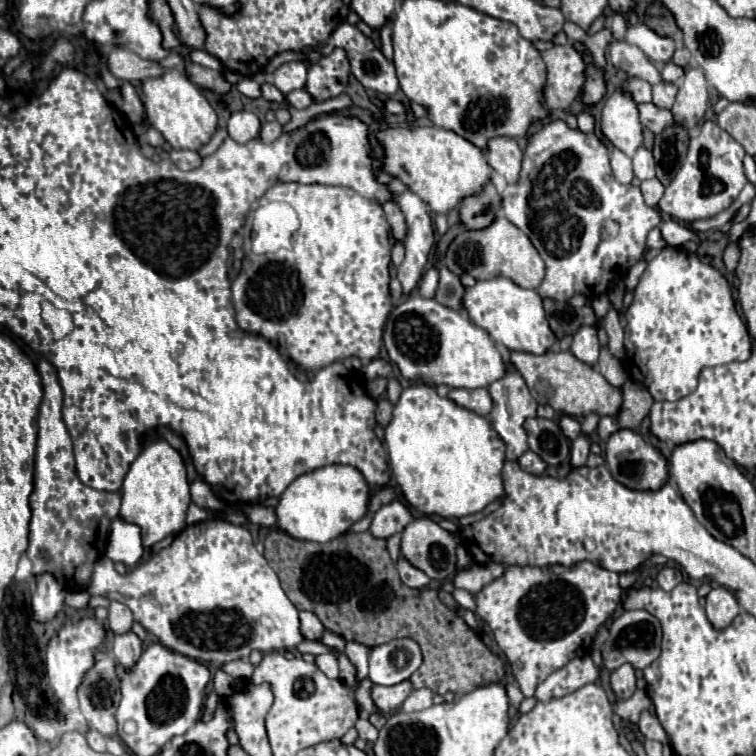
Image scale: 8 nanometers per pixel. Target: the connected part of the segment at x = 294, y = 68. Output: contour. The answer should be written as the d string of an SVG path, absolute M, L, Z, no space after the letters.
M290 61L290 63L284 63L280 69L276 69L274 85L282 93L290 93L290 91L302 89L306 85L306 77L308 77L308 67L302 61Z

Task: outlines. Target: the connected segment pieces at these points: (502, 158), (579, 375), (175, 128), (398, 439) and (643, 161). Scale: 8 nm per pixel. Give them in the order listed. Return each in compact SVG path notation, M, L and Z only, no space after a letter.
M506 135L492 137L488 141L486 151L488 151L488 159L494 171L504 175L508 183L516 183L518 173L520 173L520 163L522 163L522 149L518 147L516 139L506 137Z
M548 351L546 355L532 353L510 353L510 365L524 377L532 397L540 405L550 405L556 411L564 411L566 415L582 417L588 413L596 415L616 415L622 403L622 391L610 387L610 383L590 365L576 359L570 351Z
M168 69L158 77L144 79L142 93L144 93L144 107L150 127L158 129L174 149L198 151L214 135L218 127L216 111L212 109L208 99L200 93L200 89L182 71Z
M410 385L402 391L394 405L392 419L384 429L384 443L392 467L392 475L402 489L408 505L420 515L438 515L444 519L458 519L482 511L486 505L502 497L502 465L506 445L494 435L490 421L474 411L456 405L448 397L440 397L432 385Z
M640 147L634 155L634 175L638 179L652 179L656 177L656 163L654 163L654 157L652 157L652 151L646 149L646 147Z

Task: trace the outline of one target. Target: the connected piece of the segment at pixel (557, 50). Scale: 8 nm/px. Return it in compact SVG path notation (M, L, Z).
M570 43L542 51L542 59L548 69L546 85L542 89L544 107L550 111L566 111L584 87L588 65Z

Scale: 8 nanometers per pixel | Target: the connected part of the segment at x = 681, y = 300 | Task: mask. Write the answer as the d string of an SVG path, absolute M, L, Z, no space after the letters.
M678 247L662 249L662 253L648 263L638 287L634 289L634 301L624 319L626 355L642 371L644 377L638 377L638 381L650 391L654 401L678 401L696 389L702 369L742 359L746 361L752 355L752 339L748 337L746 325L736 313L726 277L712 265L702 263L696 253L688 253Z

